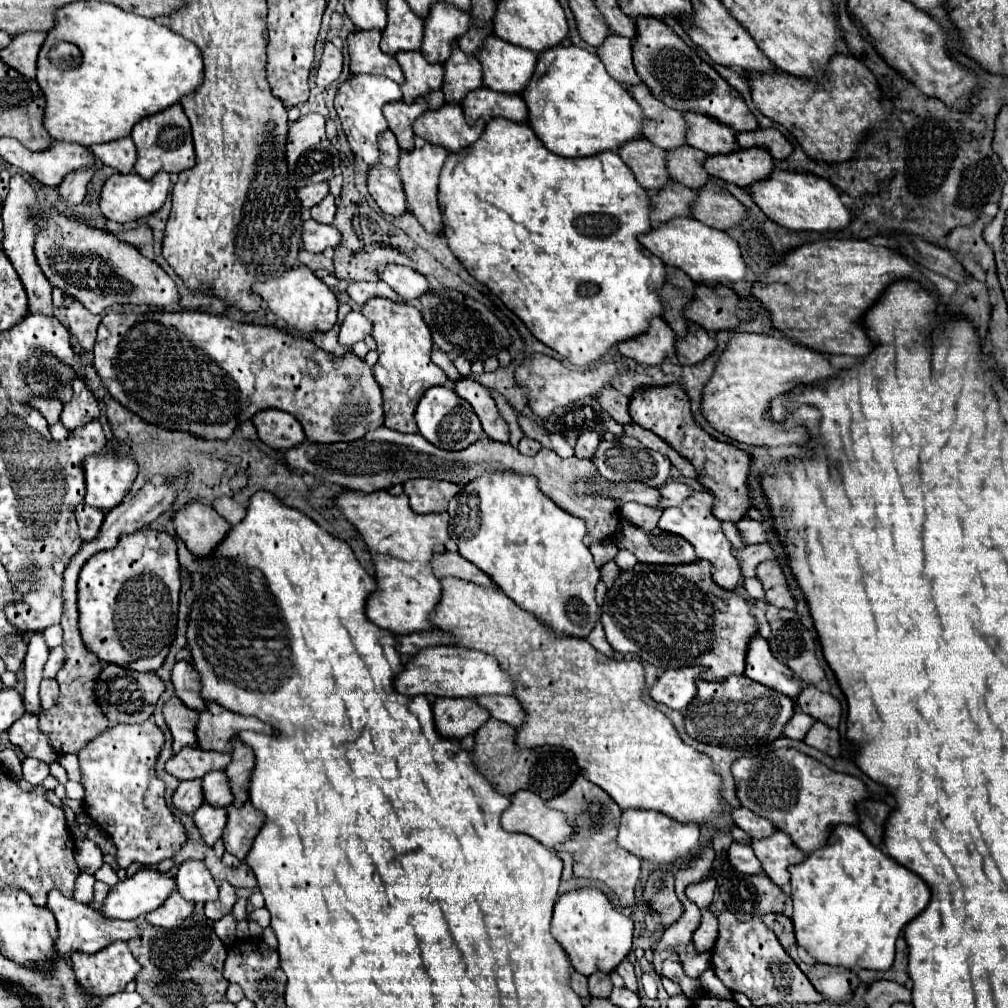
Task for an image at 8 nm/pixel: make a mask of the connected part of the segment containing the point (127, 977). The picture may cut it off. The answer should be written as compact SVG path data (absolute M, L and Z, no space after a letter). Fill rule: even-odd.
M122 940L112 942L96 954L72 952L70 960L78 982L98 998L122 992L140 970L140 962Z

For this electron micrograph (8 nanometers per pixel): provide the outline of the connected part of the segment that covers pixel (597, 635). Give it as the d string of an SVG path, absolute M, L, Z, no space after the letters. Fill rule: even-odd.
M596 622L592 634L588 636L588 642L602 654L606 656L612 656L612 646L608 646L608 640L604 638L604 626L600 626L600 622Z

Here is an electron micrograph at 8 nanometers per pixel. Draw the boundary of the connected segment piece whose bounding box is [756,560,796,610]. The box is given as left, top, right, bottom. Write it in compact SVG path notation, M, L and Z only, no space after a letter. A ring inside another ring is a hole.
M766 560L766 562L762 562L758 566L756 574L758 574L758 580L764 586L764 592L766 592L766 598L768 598L770 604L774 604L778 608L788 608L788 610L796 608L796 600L790 594L786 576L784 576L778 560Z

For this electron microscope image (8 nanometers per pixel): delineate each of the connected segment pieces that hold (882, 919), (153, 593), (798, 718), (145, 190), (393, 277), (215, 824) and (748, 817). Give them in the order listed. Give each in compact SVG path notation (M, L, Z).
M836 826L836 834L828 838L822 850L806 856L802 864L790 866L792 900L794 900L794 930L800 946L808 948L812 956L830 966L868 968L884 972L894 962L894 944L902 928L916 918L930 902L928 884L900 866L894 858L880 852L856 826Z
M150 526L120 536L114 548L94 554L78 578L80 632L86 648L108 664L138 672L158 670L174 640L178 594L176 540Z
M796 712L792 716L792 720L784 726L784 736L786 738L794 738L794 740L804 740L806 732L814 726L814 718L810 714L804 714L804 712Z
M130 172L130 174L112 174L100 194L100 210L108 220L114 222L132 222L138 218L146 218L154 212L158 212L162 208L162 204L166 202L170 194L170 178L166 172L158 172L154 178L144 180L138 174Z
M386 266L380 272L380 280L384 280L406 302L416 302L430 292L430 282L420 272L406 266Z
M202 804L194 814L194 824L204 838L208 846L214 846L214 842L222 836L222 830L226 826L226 810L224 808L212 808L208 804Z
M744 806L734 808L732 818L734 818L736 826L742 828L744 832L748 832L752 838L768 838L778 830L768 818L762 818Z

